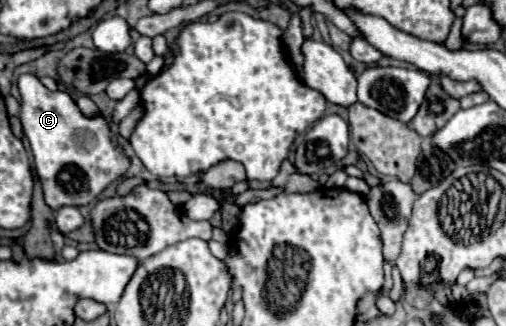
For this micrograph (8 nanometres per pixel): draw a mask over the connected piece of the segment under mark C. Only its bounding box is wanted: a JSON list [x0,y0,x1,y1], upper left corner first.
[19,74,129,212]

